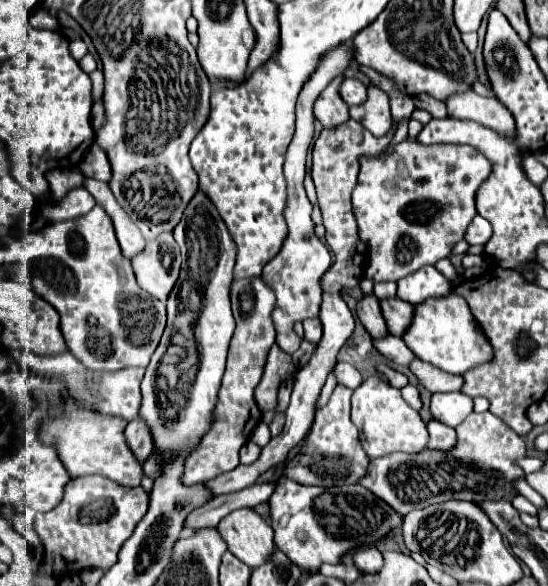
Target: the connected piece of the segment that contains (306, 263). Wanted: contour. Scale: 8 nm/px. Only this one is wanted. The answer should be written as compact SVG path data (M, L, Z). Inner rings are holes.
M352 41L340 43L338 47L326 51L318 59L318 67L314 69L310 79L304 83L304 87L300 91L300 97L298 97L298 105L296 105L296 133L294 133L294 139L288 147L286 163L284 163L284 175L286 175L286 183L288 183L286 223L290 227L290 235L286 237L286 247L282 247L282 251L262 271L262 277L266 281L270 281L270 285L276 291L276 307L274 307L274 323L276 323L276 331L278 331L276 343L280 345L280 349L284 353L298 351L300 343L302 343L302 339L292 331L294 321L302 321L306 317L318 317L318 307L320 307L320 301L322 301L320 277L332 263L330 249L314 233L314 221L310 217L312 215L312 205L310 205L310 201L306 197L306 191L304 191L306 153L308 153L308 147L314 139L314 121L316 121L314 101L318 99L318 95L324 91L324 87L336 75L342 75L348 69L352 59L354 59Z

